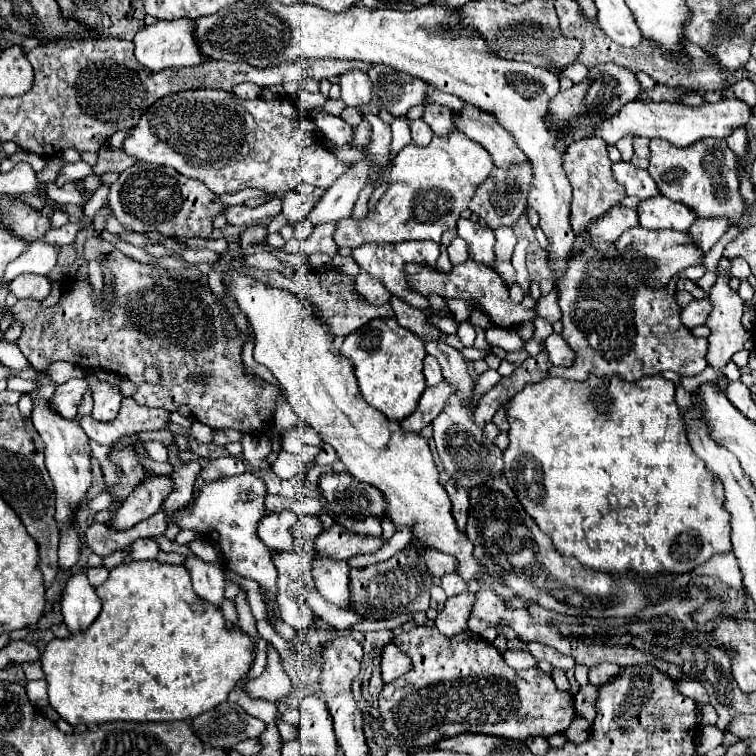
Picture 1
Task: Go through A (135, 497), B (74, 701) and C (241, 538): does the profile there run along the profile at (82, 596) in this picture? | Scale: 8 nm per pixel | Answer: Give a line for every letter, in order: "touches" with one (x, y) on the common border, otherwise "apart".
A: apart
B: touches (96, 616)
C: apart

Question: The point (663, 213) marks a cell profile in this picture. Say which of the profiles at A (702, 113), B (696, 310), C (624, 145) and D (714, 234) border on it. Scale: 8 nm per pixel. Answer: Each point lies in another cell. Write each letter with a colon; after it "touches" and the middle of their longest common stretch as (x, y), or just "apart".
A: apart
B: apart
C: apart
D: touches (691, 225)

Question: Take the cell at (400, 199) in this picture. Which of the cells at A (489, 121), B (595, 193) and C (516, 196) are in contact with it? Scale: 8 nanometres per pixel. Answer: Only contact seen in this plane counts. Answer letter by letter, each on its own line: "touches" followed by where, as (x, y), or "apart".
A: touches (479, 144)
B: apart
C: touches (478, 185)

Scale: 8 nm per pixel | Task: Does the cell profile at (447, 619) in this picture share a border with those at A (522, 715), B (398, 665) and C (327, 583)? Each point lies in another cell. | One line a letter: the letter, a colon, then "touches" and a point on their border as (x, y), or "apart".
A: touches (446, 634)
B: apart
C: apart

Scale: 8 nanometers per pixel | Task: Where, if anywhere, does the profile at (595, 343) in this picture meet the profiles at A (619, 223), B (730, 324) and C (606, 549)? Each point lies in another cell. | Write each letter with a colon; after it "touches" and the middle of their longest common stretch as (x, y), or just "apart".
A: touches (603, 241)
B: touches (706, 352)
C: touches (602, 377)

